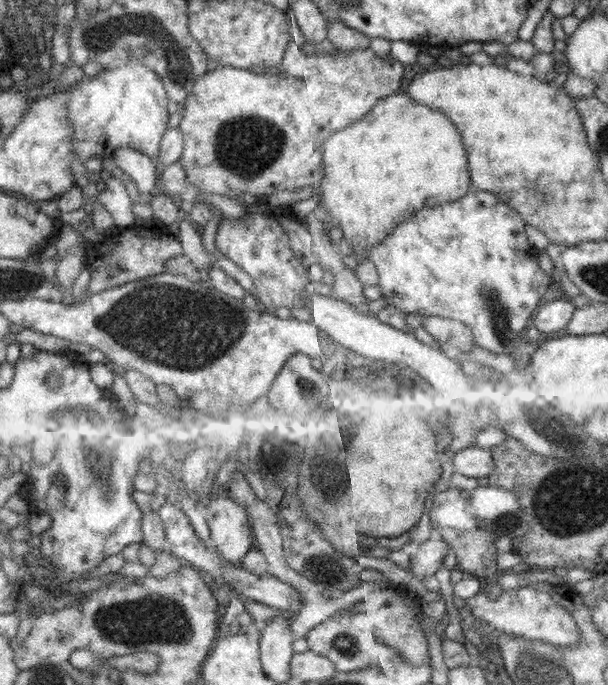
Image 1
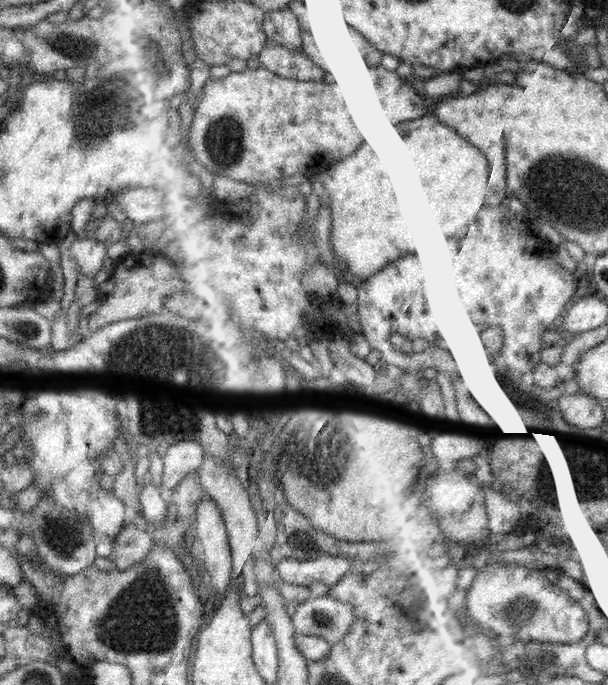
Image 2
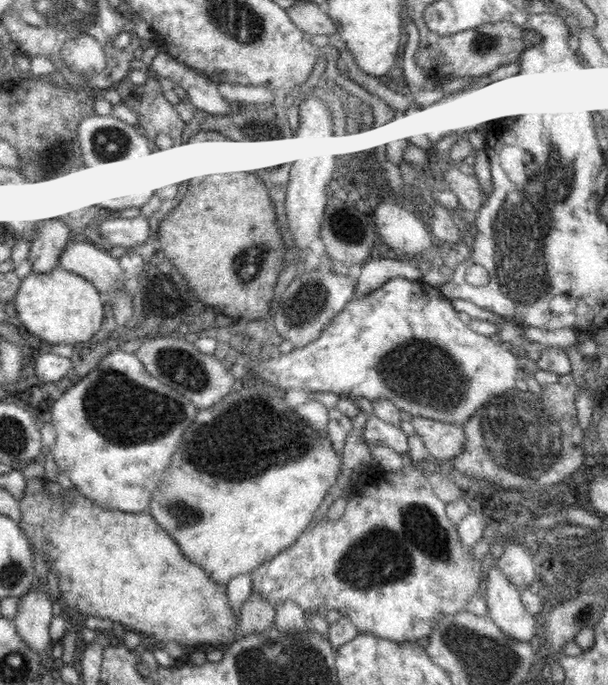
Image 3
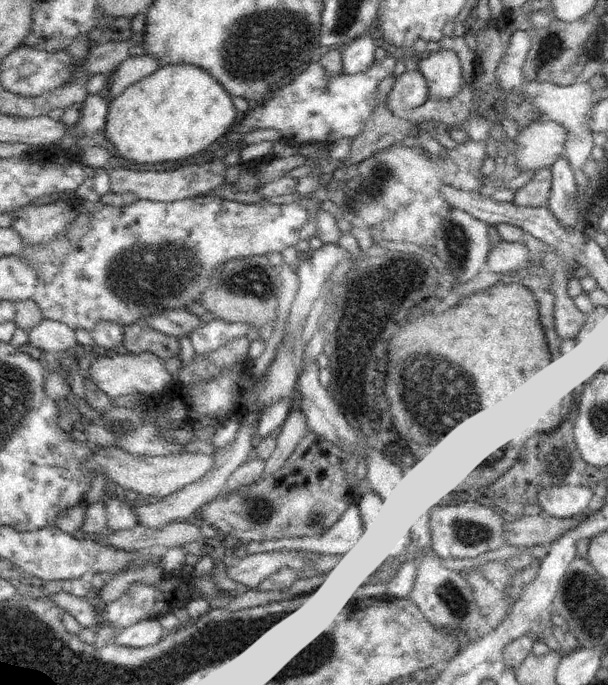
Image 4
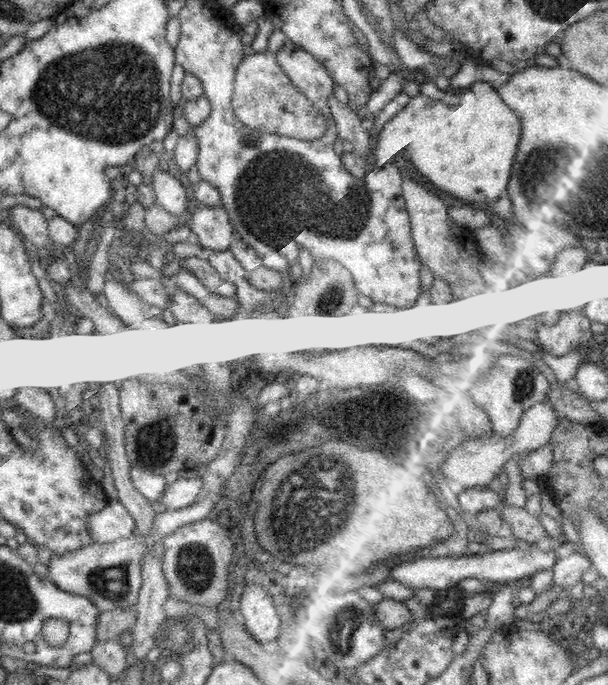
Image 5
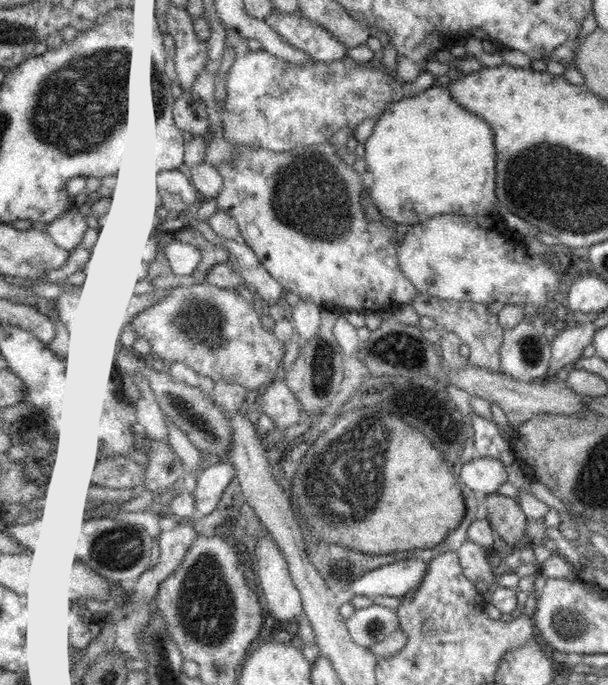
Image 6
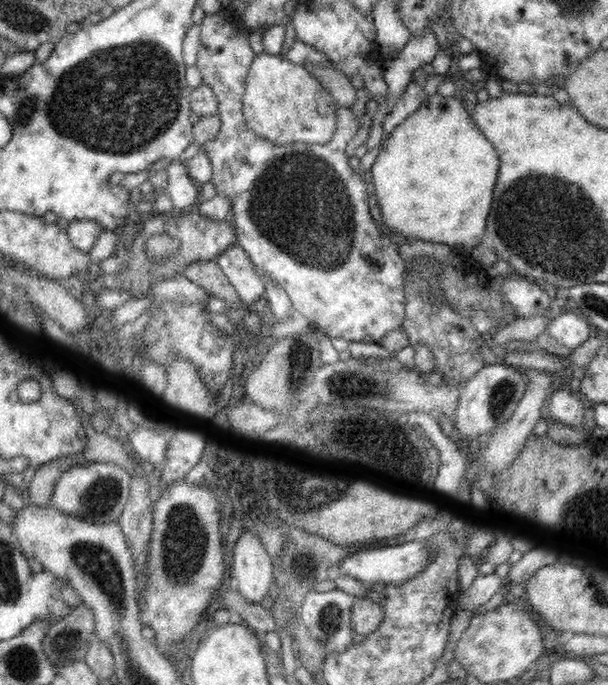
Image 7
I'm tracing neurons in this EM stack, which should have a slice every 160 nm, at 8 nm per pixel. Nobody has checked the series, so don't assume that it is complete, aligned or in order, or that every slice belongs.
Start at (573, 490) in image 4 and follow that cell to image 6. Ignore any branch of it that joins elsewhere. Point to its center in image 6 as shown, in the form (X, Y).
(280, 598)

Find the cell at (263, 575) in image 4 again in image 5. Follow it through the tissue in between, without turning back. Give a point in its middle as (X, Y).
(33, 398)

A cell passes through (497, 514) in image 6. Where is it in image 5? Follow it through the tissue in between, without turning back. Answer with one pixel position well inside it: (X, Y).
(523, 526)

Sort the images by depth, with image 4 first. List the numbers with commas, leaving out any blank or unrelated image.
4, 5, 7, 6, 2, 1, 3

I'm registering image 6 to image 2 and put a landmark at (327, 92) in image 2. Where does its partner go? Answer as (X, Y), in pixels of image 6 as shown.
(339, 68)

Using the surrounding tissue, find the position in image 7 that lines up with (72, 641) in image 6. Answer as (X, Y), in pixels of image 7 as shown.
(27, 605)

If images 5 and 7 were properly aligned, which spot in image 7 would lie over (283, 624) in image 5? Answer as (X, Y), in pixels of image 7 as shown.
(278, 599)

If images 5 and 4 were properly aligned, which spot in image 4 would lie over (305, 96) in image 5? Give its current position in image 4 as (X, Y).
(55, 220)

